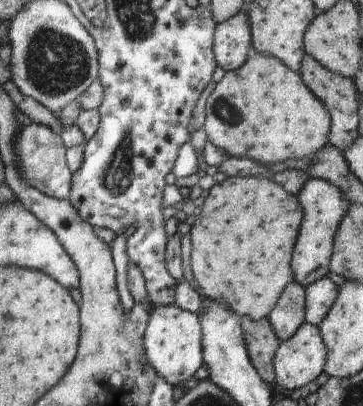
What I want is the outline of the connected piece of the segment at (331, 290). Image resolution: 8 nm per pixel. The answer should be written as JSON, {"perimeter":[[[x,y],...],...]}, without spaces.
{"perimeter":[[[328,277],[318,279],[314,287],[305,287],[306,305],[305,321],[314,324],[316,327],[328,317],[338,298],[339,287]]]}

